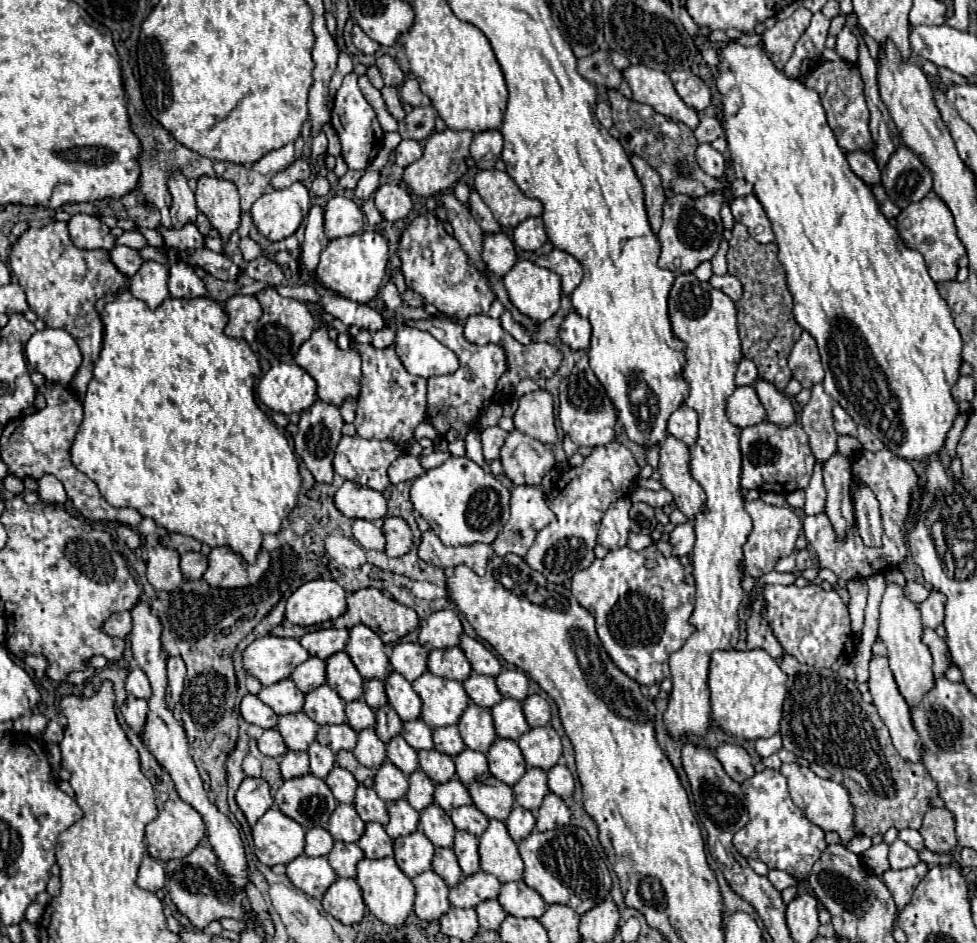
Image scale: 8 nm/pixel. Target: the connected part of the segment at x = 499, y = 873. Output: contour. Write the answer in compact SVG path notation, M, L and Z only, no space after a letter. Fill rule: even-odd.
M489 820L487 830L479 836L479 858L481 870L497 876L501 884L521 880L523 876L523 860L517 844L501 820Z

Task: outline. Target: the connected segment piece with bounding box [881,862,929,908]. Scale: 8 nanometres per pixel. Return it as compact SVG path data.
M919 862L917 866L903 868L903 870L887 870L881 876L883 882L887 884L887 888L893 892L897 908L903 908L911 900L913 890L917 888L917 884L921 882L921 878L925 876L927 870L929 870L927 862Z

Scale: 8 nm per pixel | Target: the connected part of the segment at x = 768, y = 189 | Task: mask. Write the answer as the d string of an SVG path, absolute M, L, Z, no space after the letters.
M729 42L727 46L723 46L719 50L719 64L717 64L717 76L715 76L715 86L721 94L721 124L727 136L727 144L729 144L729 158L735 170L737 178L747 180L753 186L753 192L757 196L757 200L761 202L761 206L765 208L771 224L773 224L773 232L775 232L775 242L779 246L779 262L785 268L785 278L787 278L787 288L793 296L793 314L797 324L809 332L819 348L821 354L821 362L825 368L825 380L823 380L823 388L825 392L839 402L845 412L857 422L867 426L875 436L879 436L879 440L885 444L885 448L889 448L895 456L905 458L905 460L925 460L933 454L939 452L939 448L945 442L947 430L953 424L953 418L959 414L957 410L957 402L951 398L951 386L957 382L959 378L959 364L961 364L961 336L959 330L953 324L951 312L945 304L945 300L939 296L935 282L931 280L931 276L927 274L927 266L923 262L923 256L909 248L905 244L905 240L901 240L899 232L887 222L885 216L881 216L879 208L877 208L877 200L873 196L873 190L869 184L865 184L847 164L845 152L843 148L837 144L837 138L833 134L833 130L827 124L825 118L825 110L821 106L819 94L815 90L809 90L799 78L791 78L787 76L781 68L777 68L777 64L773 64L771 56L765 52L765 44L753 44L753 46L743 46L739 42Z

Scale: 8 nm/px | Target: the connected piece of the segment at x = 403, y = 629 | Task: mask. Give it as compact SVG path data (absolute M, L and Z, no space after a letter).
M363 588L363 590L357 590L357 592L351 592L347 596L347 612L341 614L333 626L335 628L351 628L355 624L365 624L369 626L373 632L377 632L377 636L385 642L385 644L395 644L399 638L403 638L409 630L417 628L419 626L419 618L417 618L417 612L413 608L407 608L403 604L399 604L397 600L393 598L387 598L381 590L377 588Z

